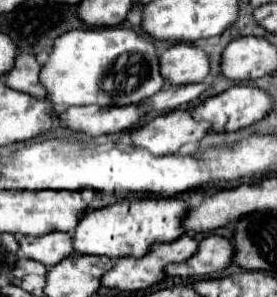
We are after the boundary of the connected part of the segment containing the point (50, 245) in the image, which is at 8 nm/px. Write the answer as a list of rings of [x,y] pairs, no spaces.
[[[48,232],[44,236],[16,236],[20,252],[26,258],[42,262],[44,266],[58,264],[64,256],[74,254],[68,232]]]

